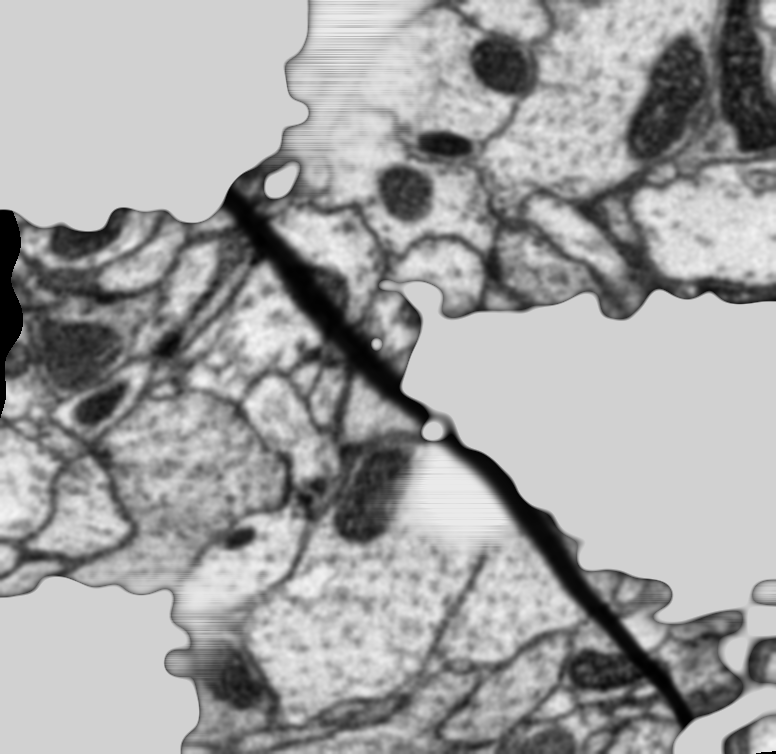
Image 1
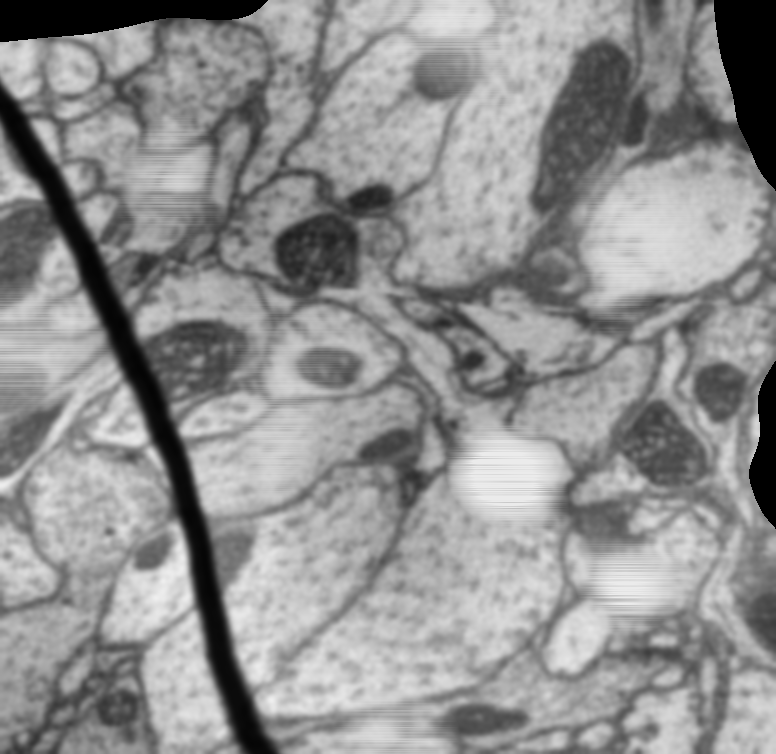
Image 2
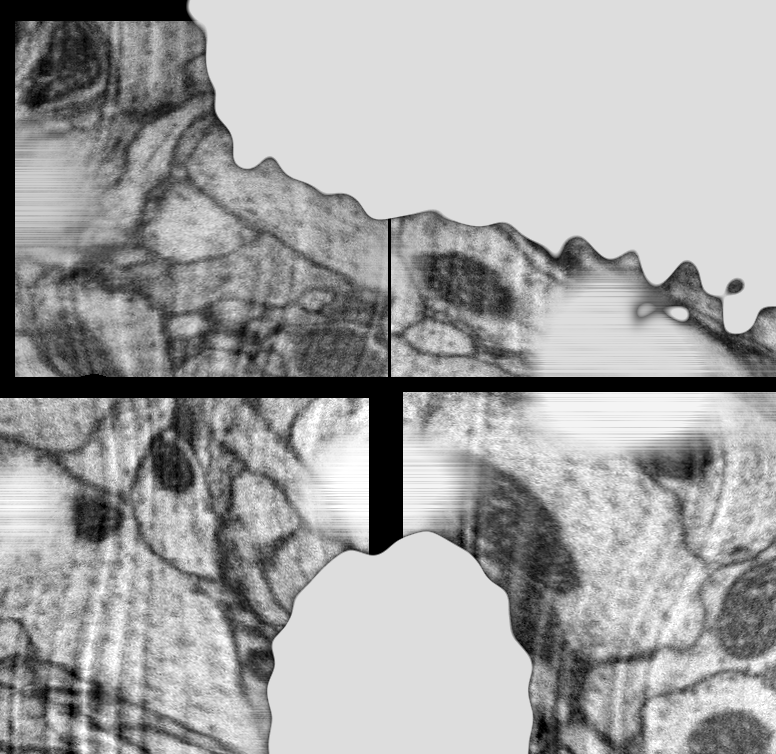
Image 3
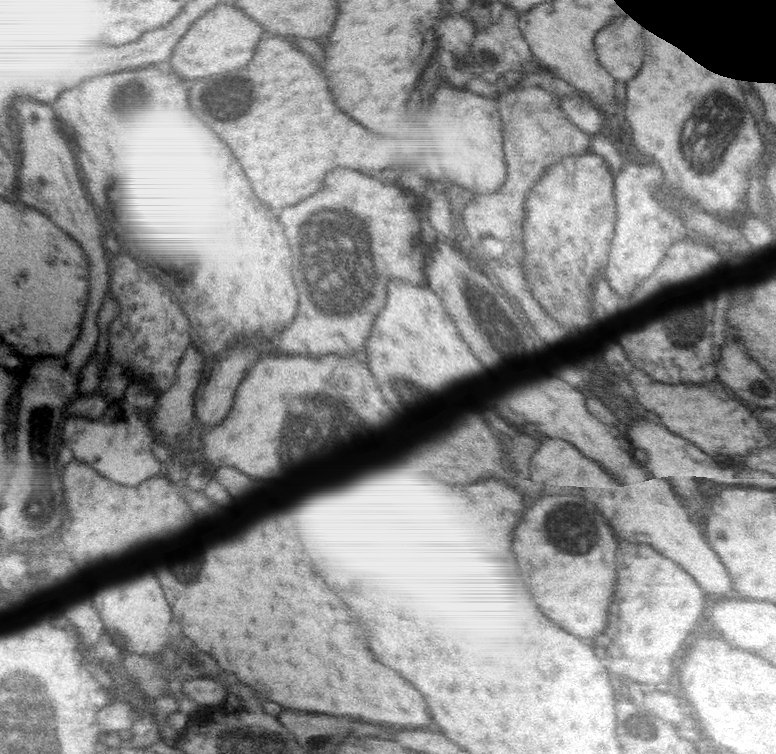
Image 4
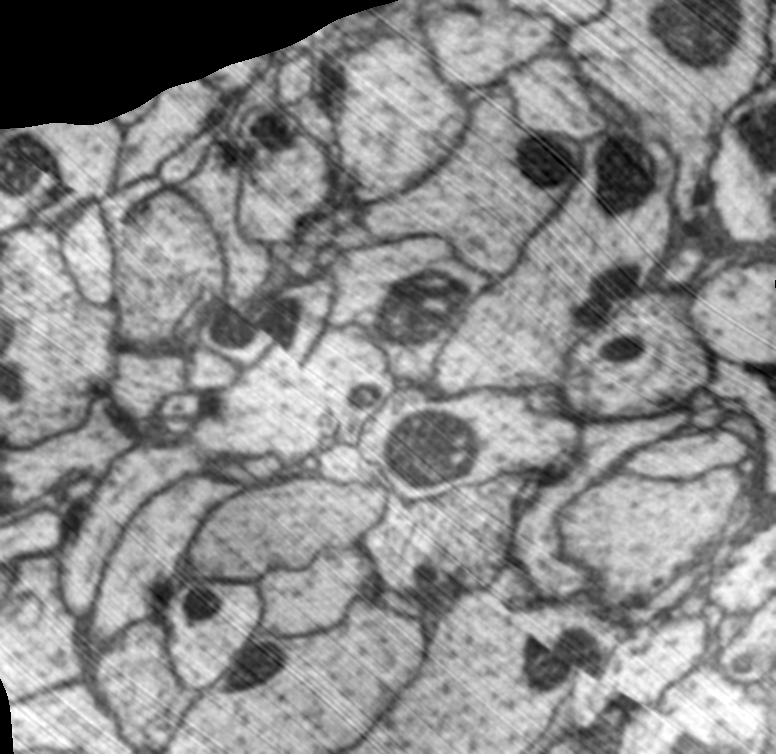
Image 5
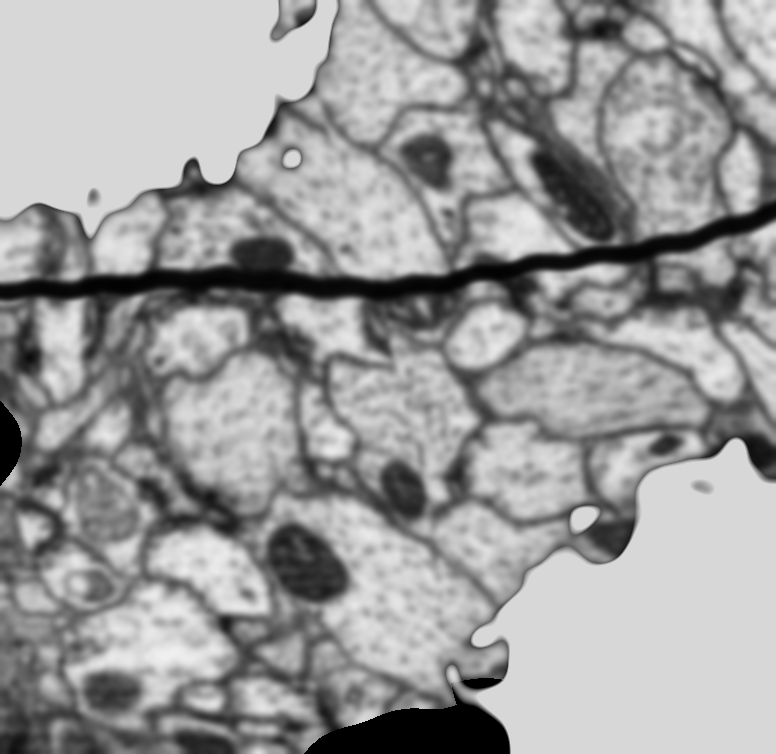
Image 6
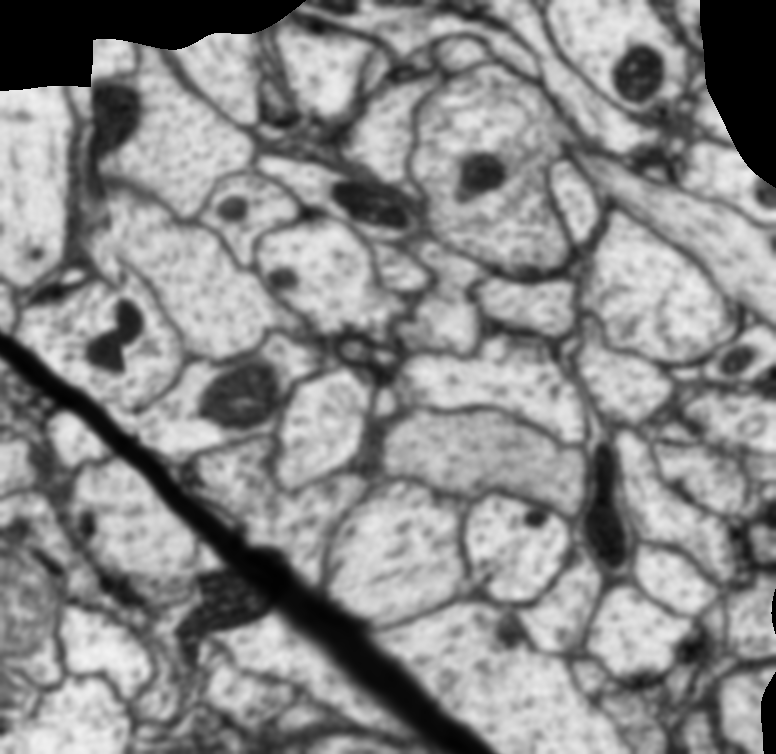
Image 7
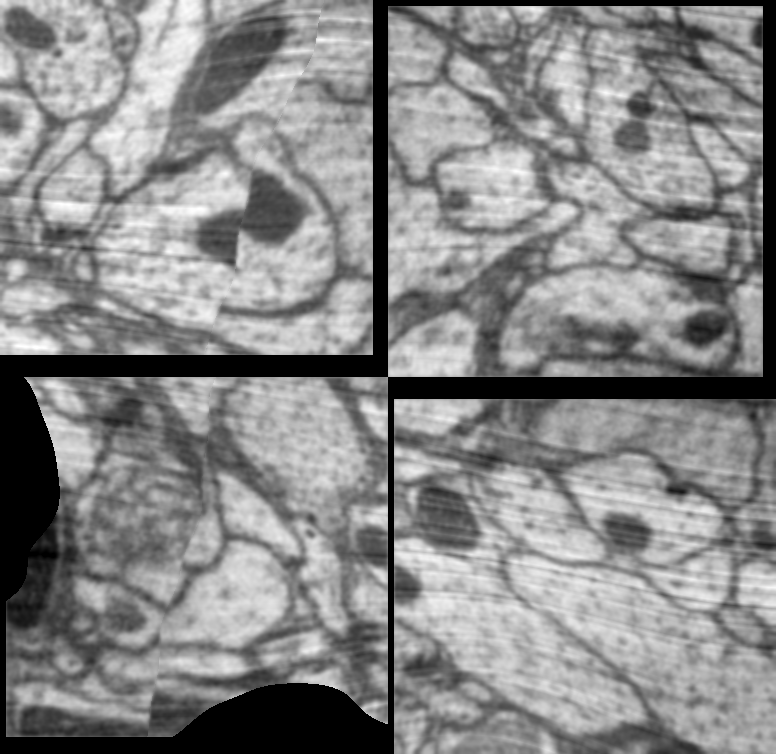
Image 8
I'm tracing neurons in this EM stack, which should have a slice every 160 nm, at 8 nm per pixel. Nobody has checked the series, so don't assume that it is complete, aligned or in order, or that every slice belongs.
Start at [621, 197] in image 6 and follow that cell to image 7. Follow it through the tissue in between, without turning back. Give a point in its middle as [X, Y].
[378, 139]

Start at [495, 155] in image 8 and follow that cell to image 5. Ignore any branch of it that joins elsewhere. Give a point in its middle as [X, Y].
[282, 411]

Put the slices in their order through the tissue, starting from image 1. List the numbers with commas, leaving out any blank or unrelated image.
1, 2, 3, 4, 5, 6, 7, 8

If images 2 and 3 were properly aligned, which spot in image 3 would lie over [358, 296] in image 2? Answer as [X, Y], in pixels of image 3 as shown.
[693, 653]

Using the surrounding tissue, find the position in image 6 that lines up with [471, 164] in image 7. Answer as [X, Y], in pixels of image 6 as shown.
[639, 160]

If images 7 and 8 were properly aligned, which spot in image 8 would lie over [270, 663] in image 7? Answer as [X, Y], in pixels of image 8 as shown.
[422, 635]

